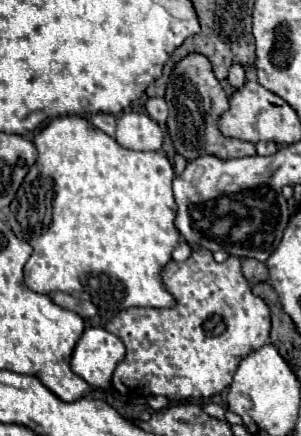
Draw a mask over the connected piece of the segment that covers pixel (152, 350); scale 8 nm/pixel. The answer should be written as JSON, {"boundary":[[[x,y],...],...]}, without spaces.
{"boundary":[[[196,248],[186,262],[170,262],[164,268],[162,278],[166,290],[176,298],[176,308],[130,308],[128,312],[118,312],[106,324],[106,330],[118,336],[126,346],[126,358],[114,370],[112,386],[122,396],[162,394],[170,402],[210,398],[230,386],[242,358],[270,342],[270,310],[264,300],[252,294],[236,256],[230,256],[224,264],[218,264],[214,262],[212,252]]]}

